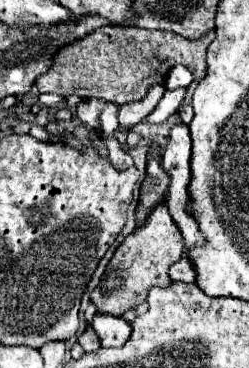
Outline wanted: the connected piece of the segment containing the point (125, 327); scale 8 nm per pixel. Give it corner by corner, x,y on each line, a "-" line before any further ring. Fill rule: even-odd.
96,315
92,327
98,333
102,347
122,347
132,333
132,325
128,321
110,315

